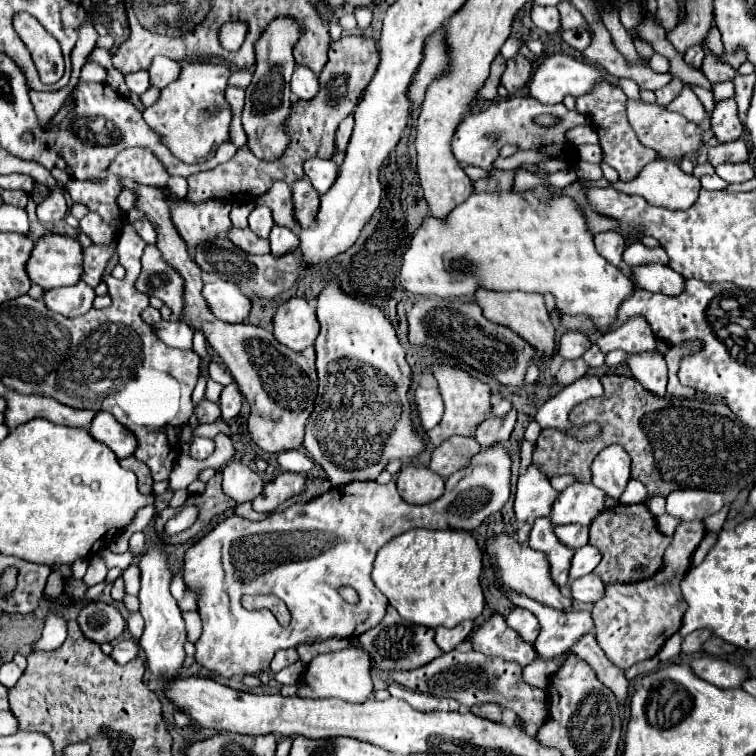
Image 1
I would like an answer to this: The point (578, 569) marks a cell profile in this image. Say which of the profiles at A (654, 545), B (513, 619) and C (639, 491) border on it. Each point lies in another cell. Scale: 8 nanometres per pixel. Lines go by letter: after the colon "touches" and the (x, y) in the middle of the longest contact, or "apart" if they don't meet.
A: touches (599, 552)
B: apart
C: apart

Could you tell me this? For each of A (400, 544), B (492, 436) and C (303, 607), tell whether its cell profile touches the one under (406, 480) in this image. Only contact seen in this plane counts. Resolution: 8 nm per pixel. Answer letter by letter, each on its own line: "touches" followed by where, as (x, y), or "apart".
A: apart
B: apart
C: touches (415, 503)

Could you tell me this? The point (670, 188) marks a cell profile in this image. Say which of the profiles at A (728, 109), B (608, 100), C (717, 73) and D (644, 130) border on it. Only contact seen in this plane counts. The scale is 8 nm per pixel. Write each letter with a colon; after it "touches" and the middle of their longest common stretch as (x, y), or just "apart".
A: apart
B: touches (640, 172)
C: apart
D: touches (668, 159)

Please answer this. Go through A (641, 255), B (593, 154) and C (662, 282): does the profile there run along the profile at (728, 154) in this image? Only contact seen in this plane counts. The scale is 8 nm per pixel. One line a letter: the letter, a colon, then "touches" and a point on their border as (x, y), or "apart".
A: apart
B: apart
C: apart

